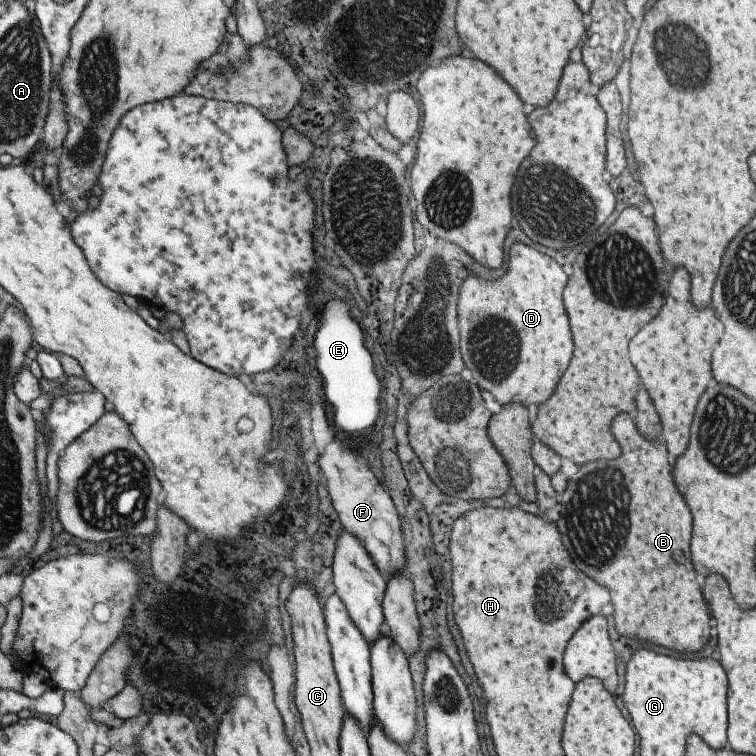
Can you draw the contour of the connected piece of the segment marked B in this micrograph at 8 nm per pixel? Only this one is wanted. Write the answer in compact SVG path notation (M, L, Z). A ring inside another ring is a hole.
M627 414L616 415L611 420L610 430L619 444L620 456L581 464L569 478L561 496L563 508L555 522L561 534L561 542L569 552L573 564L611 592L611 604L615 608L613 624L619 634L649 640L651 644L677 652L699 652L708 641L709 610L701 596L699 584L695 582L695 572L689 560L691 514L673 486L665 445L661 439L649 442L639 436L635 424Z

